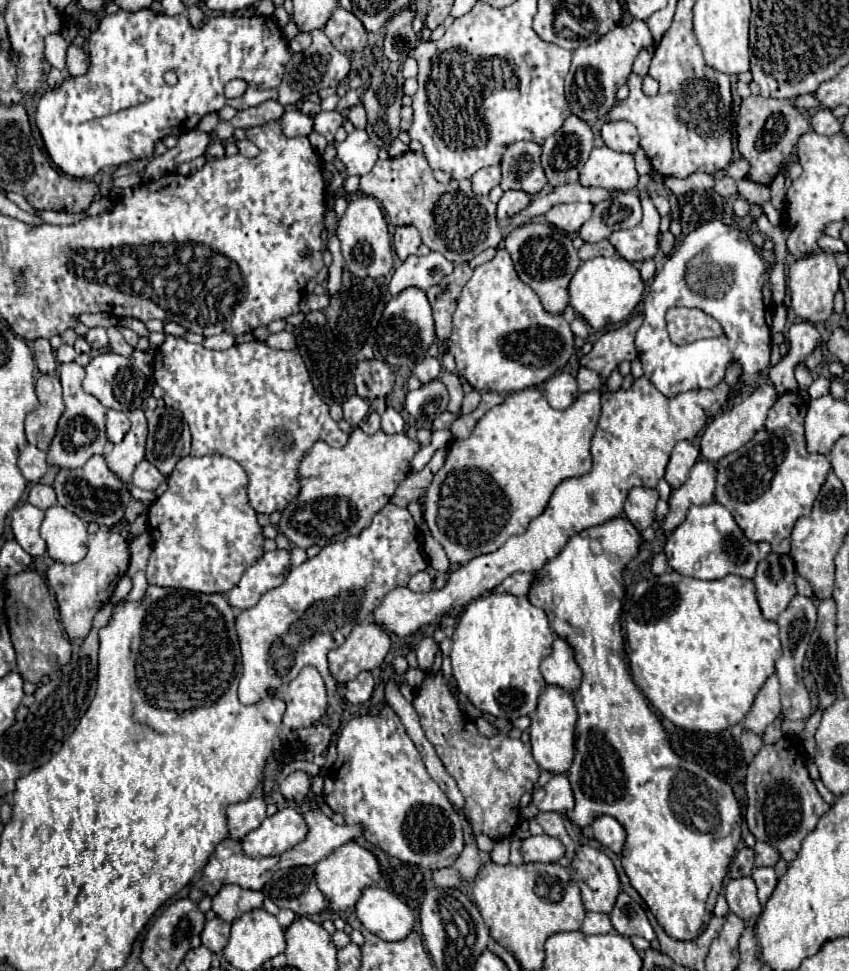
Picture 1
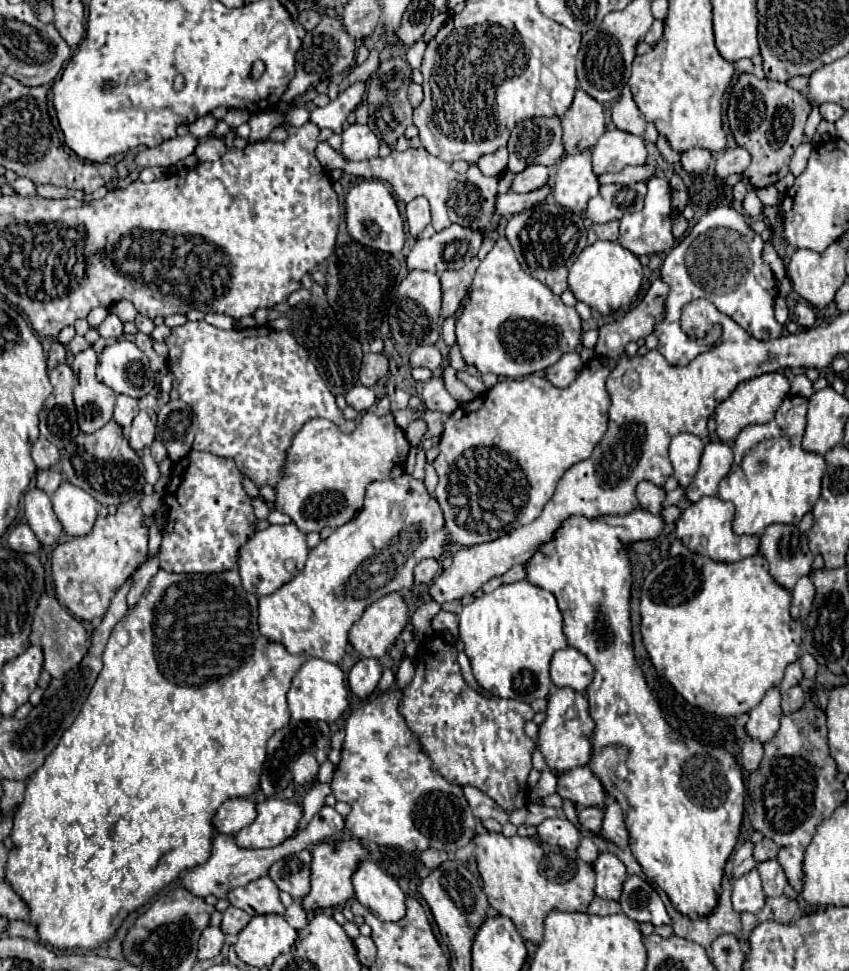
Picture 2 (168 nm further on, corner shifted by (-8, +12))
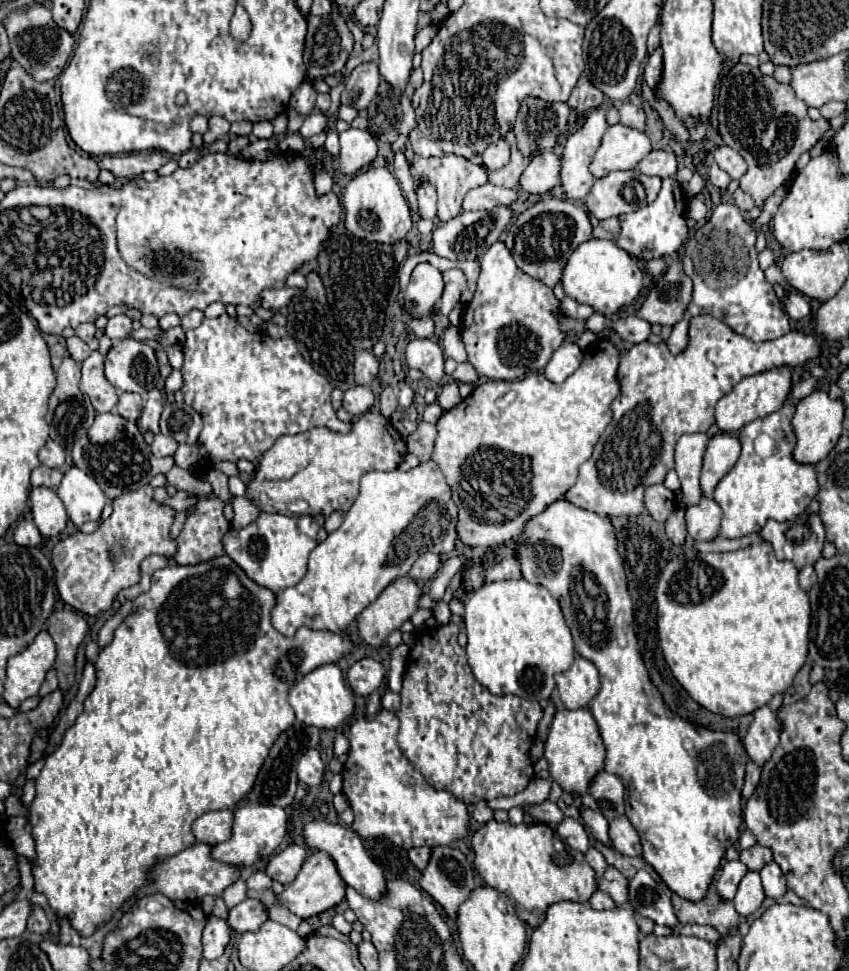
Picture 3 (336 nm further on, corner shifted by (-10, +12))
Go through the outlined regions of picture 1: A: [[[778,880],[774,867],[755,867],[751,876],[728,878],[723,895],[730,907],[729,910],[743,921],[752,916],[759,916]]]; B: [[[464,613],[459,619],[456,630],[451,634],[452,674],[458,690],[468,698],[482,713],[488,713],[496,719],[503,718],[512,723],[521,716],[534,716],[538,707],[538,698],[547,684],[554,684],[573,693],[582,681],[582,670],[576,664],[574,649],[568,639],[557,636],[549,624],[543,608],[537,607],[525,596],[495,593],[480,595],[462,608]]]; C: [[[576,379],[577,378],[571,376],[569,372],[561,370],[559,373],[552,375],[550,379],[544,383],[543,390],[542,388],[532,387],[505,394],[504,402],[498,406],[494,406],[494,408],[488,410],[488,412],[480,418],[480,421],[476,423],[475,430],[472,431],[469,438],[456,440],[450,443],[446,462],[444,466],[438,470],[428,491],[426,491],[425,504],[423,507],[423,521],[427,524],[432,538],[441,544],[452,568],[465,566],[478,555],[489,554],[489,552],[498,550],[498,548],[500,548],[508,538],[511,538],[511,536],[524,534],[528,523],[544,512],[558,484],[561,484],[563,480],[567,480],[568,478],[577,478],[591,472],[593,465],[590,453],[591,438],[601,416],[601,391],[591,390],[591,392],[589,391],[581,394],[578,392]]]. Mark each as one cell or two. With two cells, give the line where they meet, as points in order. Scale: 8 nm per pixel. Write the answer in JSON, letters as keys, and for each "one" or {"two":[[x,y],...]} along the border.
{"A":{"two":[[750,877],[755,884],[757,897],[763,904]]},"B":{"two":[[557,636],[553,640],[549,652],[539,661],[539,672],[547,683]]},"C":{"two":[[543,389],[545,400],[553,408],[559,410],[567,407],[579,393]]}}

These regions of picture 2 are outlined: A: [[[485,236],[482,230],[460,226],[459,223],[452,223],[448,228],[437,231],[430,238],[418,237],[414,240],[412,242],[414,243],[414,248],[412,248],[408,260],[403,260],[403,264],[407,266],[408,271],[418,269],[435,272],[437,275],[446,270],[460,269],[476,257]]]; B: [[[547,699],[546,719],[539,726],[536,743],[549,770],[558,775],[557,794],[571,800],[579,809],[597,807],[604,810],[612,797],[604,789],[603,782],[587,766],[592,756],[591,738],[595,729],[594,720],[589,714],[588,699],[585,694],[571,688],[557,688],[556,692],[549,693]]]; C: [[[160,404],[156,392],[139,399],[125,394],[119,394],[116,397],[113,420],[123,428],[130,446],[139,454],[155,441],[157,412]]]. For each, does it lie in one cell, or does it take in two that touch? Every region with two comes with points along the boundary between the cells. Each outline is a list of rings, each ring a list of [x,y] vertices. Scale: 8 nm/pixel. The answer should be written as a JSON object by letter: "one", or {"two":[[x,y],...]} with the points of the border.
{"A":"one","B":{"two":[[586,766],[573,767],[558,775]]},"C":{"two":[[139,399],[137,413],[133,417],[127,432]]}}

